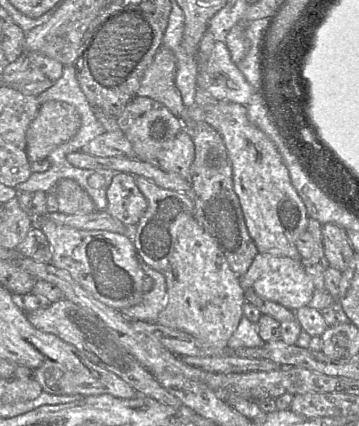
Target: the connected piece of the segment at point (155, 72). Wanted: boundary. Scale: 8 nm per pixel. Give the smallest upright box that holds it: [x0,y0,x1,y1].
[137,45,187,120]

